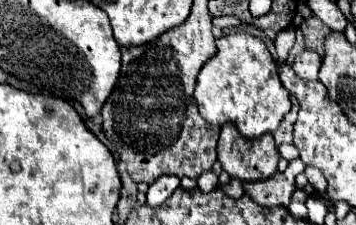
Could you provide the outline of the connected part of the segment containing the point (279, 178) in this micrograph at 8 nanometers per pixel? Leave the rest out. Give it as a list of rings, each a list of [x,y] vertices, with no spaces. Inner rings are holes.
[[[293,159],[285,173],[275,173],[265,181],[243,183],[245,195],[265,207],[287,207],[291,201],[291,193],[295,191],[295,177],[305,169],[301,159]]]

